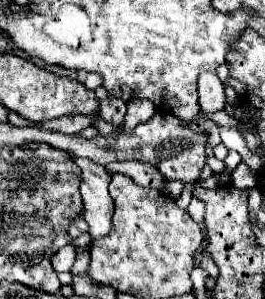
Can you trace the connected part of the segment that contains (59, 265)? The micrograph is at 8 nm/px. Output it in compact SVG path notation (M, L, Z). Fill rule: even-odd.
M67 244L61 250L57 250L51 260L53 260L53 268L57 272L71 272L71 266L75 262L75 248L71 244Z

